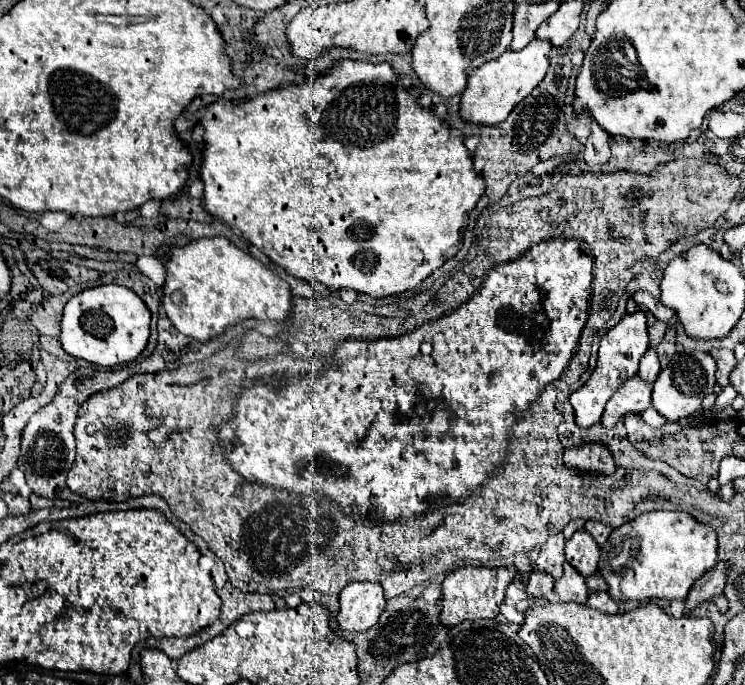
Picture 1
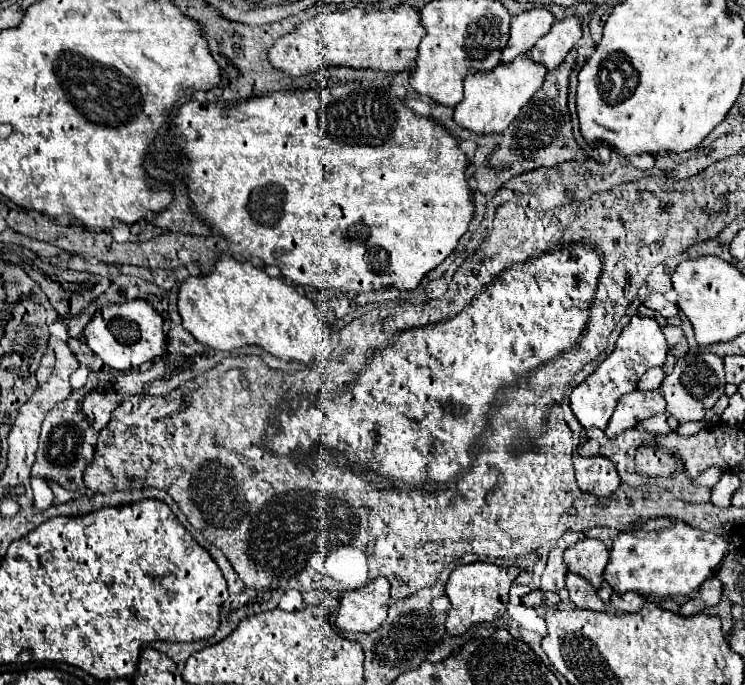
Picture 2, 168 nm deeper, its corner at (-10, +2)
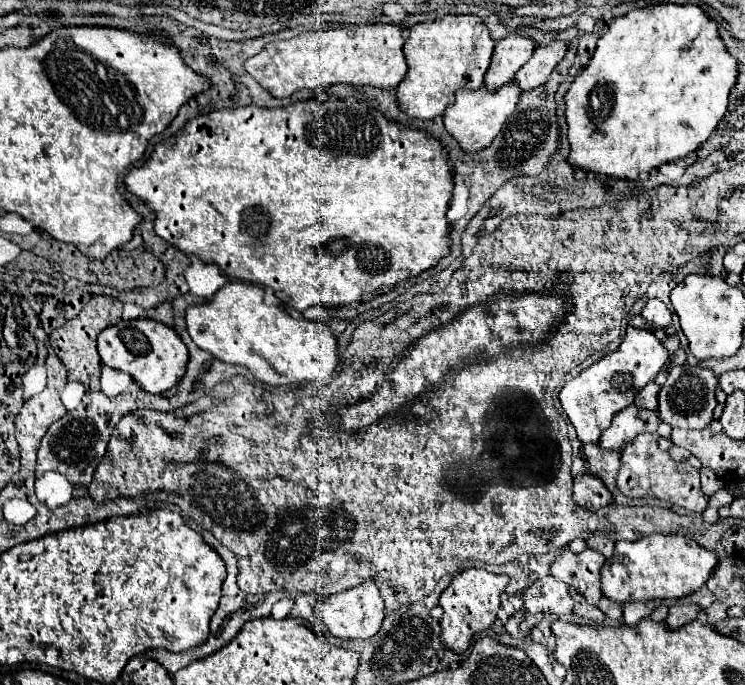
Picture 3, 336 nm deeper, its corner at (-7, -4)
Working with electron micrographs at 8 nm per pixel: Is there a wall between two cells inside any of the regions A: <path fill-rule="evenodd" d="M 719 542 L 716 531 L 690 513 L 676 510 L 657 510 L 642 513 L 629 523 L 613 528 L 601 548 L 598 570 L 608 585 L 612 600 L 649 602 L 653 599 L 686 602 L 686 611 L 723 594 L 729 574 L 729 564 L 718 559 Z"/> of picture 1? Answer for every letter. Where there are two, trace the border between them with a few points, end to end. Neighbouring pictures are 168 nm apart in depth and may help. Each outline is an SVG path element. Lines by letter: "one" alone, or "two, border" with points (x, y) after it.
A: two, border (718, 559), (693, 585), (685, 600)

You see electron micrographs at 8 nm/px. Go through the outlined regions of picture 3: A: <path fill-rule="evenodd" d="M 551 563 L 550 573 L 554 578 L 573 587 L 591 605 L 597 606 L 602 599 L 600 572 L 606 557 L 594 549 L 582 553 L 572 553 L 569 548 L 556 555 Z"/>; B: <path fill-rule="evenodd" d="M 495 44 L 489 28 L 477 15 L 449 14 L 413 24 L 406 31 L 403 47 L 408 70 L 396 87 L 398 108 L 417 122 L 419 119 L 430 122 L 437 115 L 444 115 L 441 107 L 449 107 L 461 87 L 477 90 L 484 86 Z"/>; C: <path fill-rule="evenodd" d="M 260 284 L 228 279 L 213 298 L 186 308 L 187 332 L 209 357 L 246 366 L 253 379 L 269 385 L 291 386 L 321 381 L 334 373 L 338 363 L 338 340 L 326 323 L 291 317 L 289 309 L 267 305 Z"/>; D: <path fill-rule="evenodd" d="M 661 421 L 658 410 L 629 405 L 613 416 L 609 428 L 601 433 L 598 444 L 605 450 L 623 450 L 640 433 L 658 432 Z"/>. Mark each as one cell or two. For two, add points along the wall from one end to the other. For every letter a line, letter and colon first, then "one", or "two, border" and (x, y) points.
A: one
B: one
C: one
D: one

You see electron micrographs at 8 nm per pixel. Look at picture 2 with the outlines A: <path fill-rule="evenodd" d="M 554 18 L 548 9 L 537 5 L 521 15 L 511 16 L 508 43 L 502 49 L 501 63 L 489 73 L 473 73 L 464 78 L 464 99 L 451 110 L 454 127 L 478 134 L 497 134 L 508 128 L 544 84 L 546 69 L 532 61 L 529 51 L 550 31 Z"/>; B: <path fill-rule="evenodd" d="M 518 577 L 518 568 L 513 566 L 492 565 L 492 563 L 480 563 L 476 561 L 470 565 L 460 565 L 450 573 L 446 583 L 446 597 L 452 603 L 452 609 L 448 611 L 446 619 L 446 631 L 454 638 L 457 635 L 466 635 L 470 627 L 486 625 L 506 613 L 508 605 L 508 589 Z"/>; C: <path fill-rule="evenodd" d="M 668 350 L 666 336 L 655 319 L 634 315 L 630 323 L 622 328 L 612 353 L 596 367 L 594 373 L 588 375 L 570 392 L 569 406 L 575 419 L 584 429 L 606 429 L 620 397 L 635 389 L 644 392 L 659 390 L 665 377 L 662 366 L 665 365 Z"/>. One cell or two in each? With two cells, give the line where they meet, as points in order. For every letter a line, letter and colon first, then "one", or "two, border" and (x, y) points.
A: two, border (528, 54), (520, 54), (507, 63), (501, 63)
B: one
C: two, border (661, 366), (652, 366), (637, 381), (637, 388)

